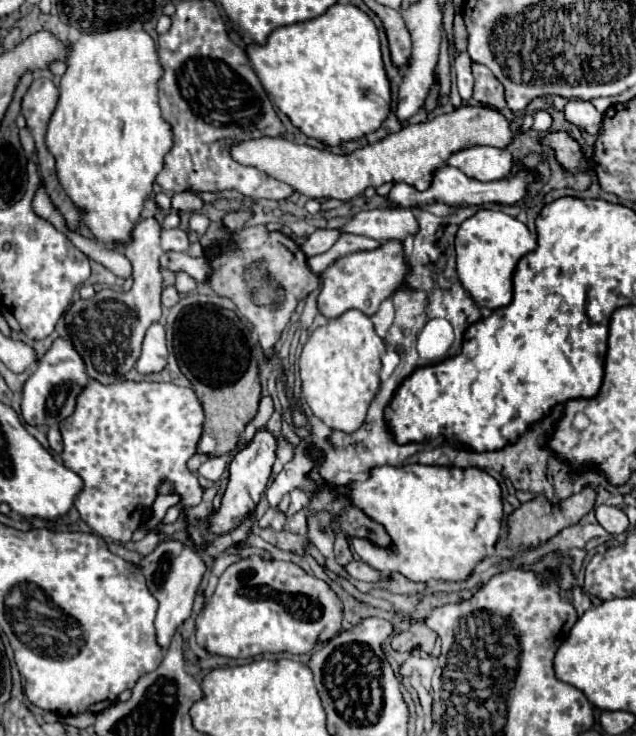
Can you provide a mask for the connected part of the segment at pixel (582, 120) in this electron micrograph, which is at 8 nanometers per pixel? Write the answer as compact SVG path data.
M569 100L563 108L563 114L565 118L579 126L581 130L587 130L589 134L597 136L599 130L601 130L601 120L603 120L603 114L595 110L595 106L591 102L585 102L585 100Z

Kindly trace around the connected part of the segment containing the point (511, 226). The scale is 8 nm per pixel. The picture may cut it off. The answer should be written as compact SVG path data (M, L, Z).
M477 210L477 214L467 218L457 232L455 250L459 280L477 306L491 310L503 308L513 300L513 272L517 262L535 248L537 240L517 218L507 216L499 210Z

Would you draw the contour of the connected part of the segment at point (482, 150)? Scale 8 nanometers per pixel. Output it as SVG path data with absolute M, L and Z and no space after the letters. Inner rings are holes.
M473 146L455 152L449 160L449 166L459 168L469 178L481 182L493 182L507 178L513 168L513 156L509 150L491 148L491 146Z

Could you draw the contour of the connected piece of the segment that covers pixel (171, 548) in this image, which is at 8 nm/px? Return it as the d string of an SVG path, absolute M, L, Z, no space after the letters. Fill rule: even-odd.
M165 540L161 542L149 556L141 558L141 570L147 580L149 592L157 598L159 610L157 610L157 642L161 648L167 648L175 630L189 618L195 594L201 586L203 574L207 570L201 554L193 546L185 546L179 540Z

